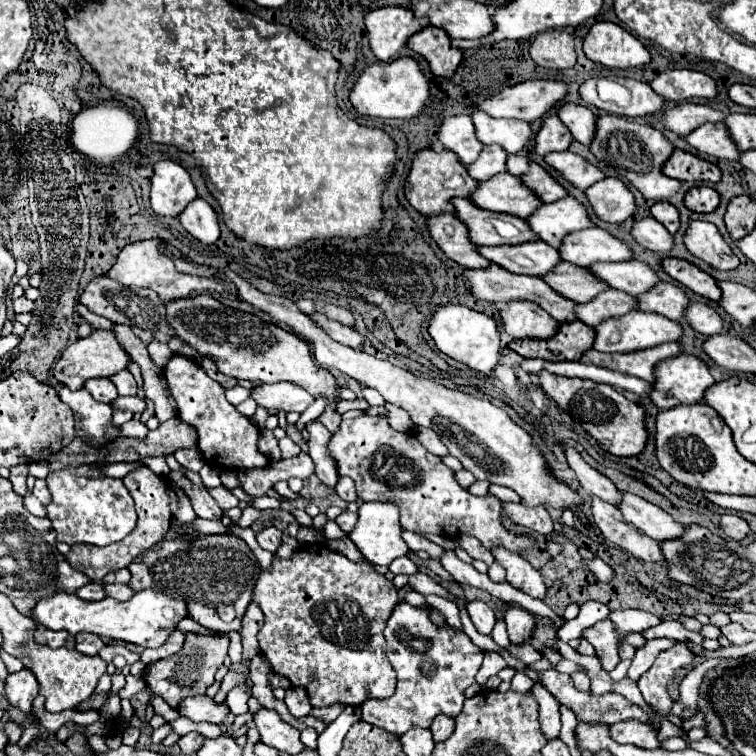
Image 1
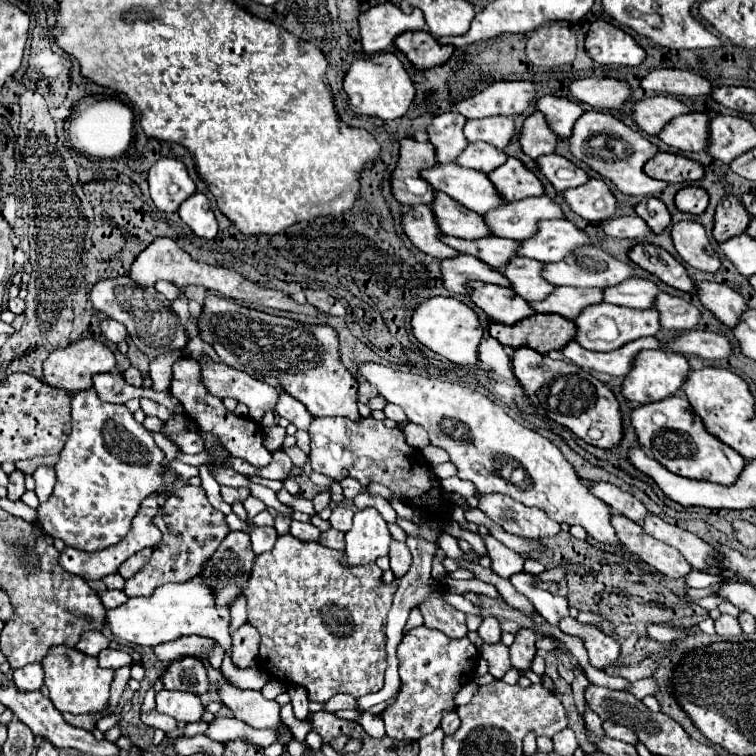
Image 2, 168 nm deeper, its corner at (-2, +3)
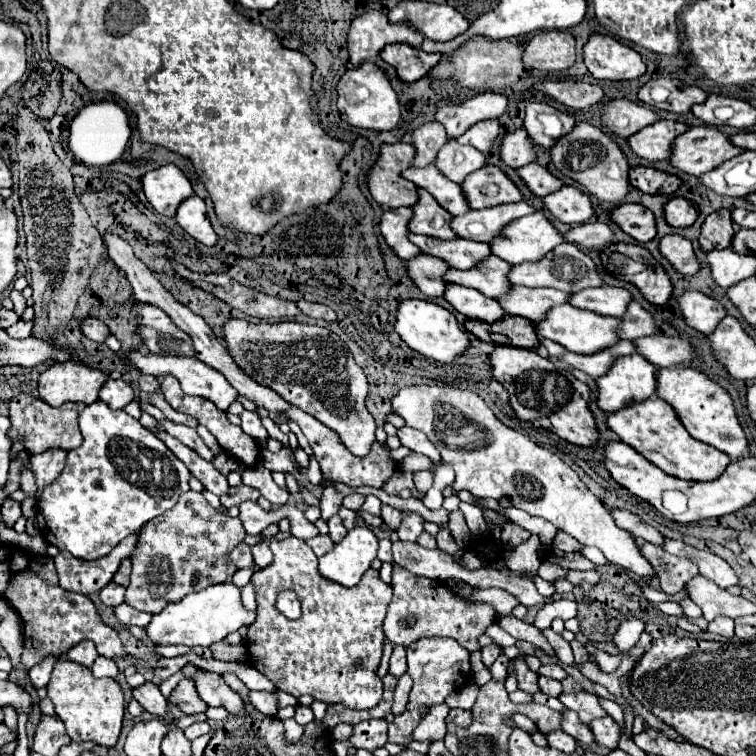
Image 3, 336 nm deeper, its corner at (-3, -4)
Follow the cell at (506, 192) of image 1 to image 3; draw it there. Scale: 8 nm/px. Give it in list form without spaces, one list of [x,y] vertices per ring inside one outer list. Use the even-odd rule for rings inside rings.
[[[426,166],[426,168],[410,168],[402,172],[406,180],[414,182],[418,188],[428,190],[436,202],[440,202],[442,208],[446,208],[450,214],[460,216],[470,212],[472,208],[468,208],[468,200],[464,198],[464,190],[460,184],[450,182],[450,178],[444,178],[444,174],[440,174],[440,170],[436,166]]]

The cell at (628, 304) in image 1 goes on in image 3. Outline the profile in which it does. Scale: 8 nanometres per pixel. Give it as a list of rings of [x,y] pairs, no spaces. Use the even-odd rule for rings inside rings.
[[[514,286],[512,294],[496,298],[502,308],[512,316],[522,316],[530,322],[542,322],[544,314],[552,310],[552,306],[566,304],[570,292],[562,292],[556,288],[524,288]]]

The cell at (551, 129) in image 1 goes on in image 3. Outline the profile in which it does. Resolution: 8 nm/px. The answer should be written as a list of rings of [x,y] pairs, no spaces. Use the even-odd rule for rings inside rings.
[[[524,128],[514,130],[504,136],[502,148],[500,148],[500,158],[512,166],[520,168],[530,162],[536,162],[536,144],[532,144],[532,138],[528,138],[528,132]]]

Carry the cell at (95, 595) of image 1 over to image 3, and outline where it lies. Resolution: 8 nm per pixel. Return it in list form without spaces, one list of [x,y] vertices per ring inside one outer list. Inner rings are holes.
[[[126,602],[120,604],[120,606],[116,606],[114,614],[116,614],[118,622],[124,624],[124,626],[146,626],[146,622],[150,622],[150,618],[152,618],[152,614],[138,612],[136,608],[128,606]]]

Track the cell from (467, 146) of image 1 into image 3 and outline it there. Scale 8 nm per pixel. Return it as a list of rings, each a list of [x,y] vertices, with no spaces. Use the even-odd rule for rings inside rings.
[[[428,122],[412,132],[412,140],[416,146],[416,158],[414,158],[412,166],[424,168],[424,166],[430,166],[436,162],[436,154],[440,150],[440,146],[448,144],[452,138],[448,138],[444,126],[440,126],[438,122]]]

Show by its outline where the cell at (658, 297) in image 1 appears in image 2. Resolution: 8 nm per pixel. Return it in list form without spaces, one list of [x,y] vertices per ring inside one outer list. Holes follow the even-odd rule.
[[[629,277],[619,285],[603,289],[603,301],[631,309],[651,309],[657,293],[659,287],[655,283],[639,277]]]

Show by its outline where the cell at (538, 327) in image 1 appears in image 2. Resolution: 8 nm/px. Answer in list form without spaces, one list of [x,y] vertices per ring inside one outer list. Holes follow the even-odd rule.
[[[481,281],[467,283],[469,299],[475,303],[489,319],[505,325],[513,325],[527,315],[533,315],[531,307],[527,307],[525,299],[519,299],[511,289],[499,285],[487,285]]]

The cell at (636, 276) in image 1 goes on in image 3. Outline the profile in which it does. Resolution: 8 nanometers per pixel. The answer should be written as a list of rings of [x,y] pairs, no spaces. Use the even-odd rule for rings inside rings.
[[[570,242],[556,246],[540,262],[524,262],[524,264],[512,266],[512,272],[508,278],[512,284],[520,284],[520,286],[528,286],[528,288],[556,288],[556,290],[564,290],[564,292],[580,292],[580,290],[596,288],[596,286],[604,284],[592,258],[588,254],[584,254],[576,244],[570,244]]]

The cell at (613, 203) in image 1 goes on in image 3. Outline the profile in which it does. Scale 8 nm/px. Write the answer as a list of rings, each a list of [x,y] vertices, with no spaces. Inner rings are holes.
[[[564,186],[562,190],[544,196],[544,204],[554,218],[568,224],[584,224],[594,216],[590,196],[574,186]]]

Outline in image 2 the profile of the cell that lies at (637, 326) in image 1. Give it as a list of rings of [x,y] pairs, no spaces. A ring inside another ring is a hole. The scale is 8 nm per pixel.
[[[595,303],[585,307],[575,319],[573,319],[577,333],[575,333],[575,341],[589,349],[589,351],[615,351],[621,345],[639,339],[639,337],[647,337],[647,335],[655,335],[661,327],[659,327],[659,315],[653,309],[627,309],[627,307],[615,307],[615,305],[607,305],[607,303]]]

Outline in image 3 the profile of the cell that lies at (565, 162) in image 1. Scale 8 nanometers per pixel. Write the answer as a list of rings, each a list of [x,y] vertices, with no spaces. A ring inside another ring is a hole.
[[[536,162],[518,168],[518,174],[528,184],[528,188],[536,196],[542,196],[542,198],[546,194],[552,194],[552,192],[556,192],[556,190],[560,190],[564,186],[564,182],[560,178],[556,178],[548,168],[544,168],[544,166],[536,164]]]

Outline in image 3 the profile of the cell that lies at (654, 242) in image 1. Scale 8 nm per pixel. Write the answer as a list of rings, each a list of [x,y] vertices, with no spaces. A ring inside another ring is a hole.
[[[588,222],[588,224],[572,228],[570,232],[564,234],[564,238],[566,238],[566,242],[572,242],[572,244],[580,244],[580,246],[586,246],[586,248],[602,250],[604,246],[608,246],[612,242],[614,232],[612,232],[612,228],[608,224]]]

